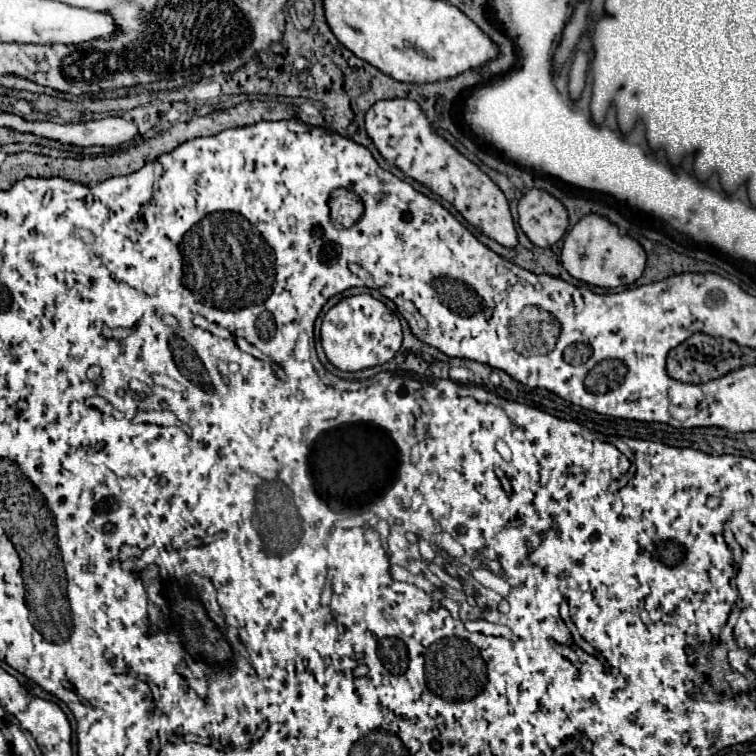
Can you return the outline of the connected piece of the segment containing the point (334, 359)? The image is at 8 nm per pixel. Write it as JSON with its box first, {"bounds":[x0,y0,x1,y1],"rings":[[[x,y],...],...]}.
{"bounds":[320,294,402,372],"rings":[[[358,294],[340,300],[322,320],[320,342],[326,358],[342,372],[358,372],[364,368],[386,364],[402,344],[400,320],[380,300],[370,294]]]}

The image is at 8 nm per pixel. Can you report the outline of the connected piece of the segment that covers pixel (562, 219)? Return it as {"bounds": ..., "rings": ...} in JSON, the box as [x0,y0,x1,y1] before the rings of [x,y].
{"bounds":[518,188,568,248],"rings":[[[532,188],[518,202],[518,223],[535,246],[548,248],[565,235],[568,212],[558,198]]]}

